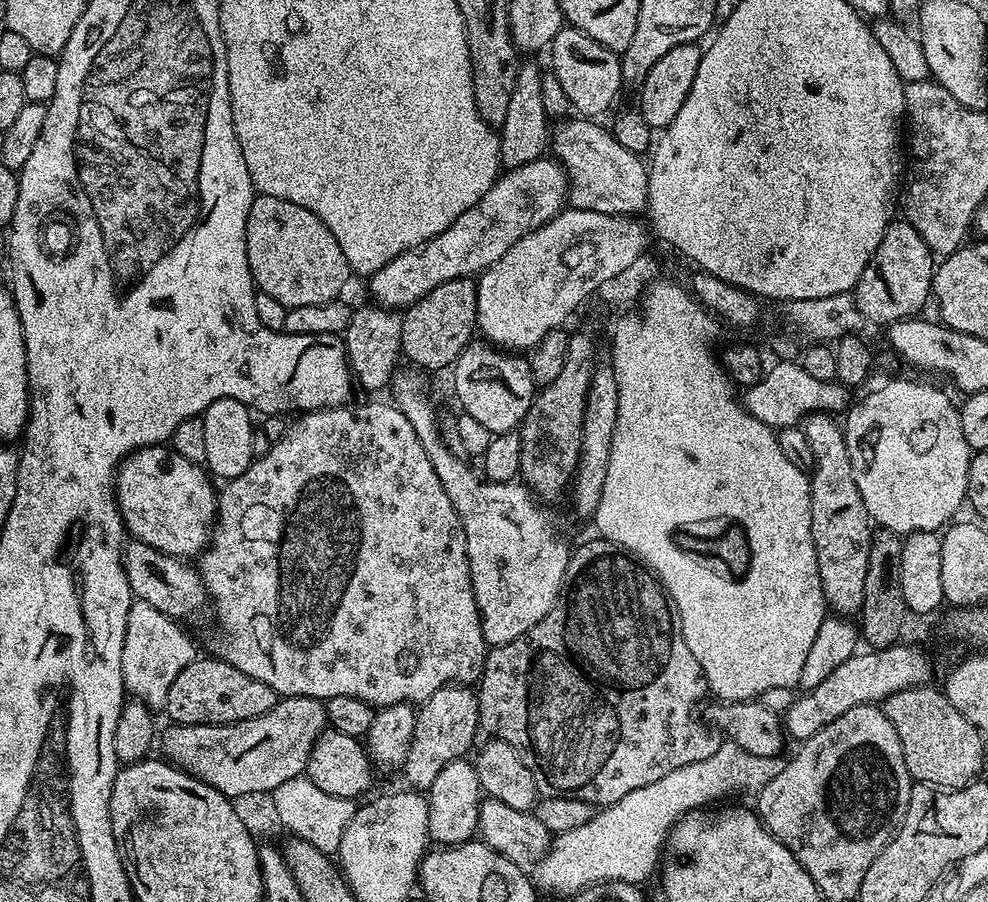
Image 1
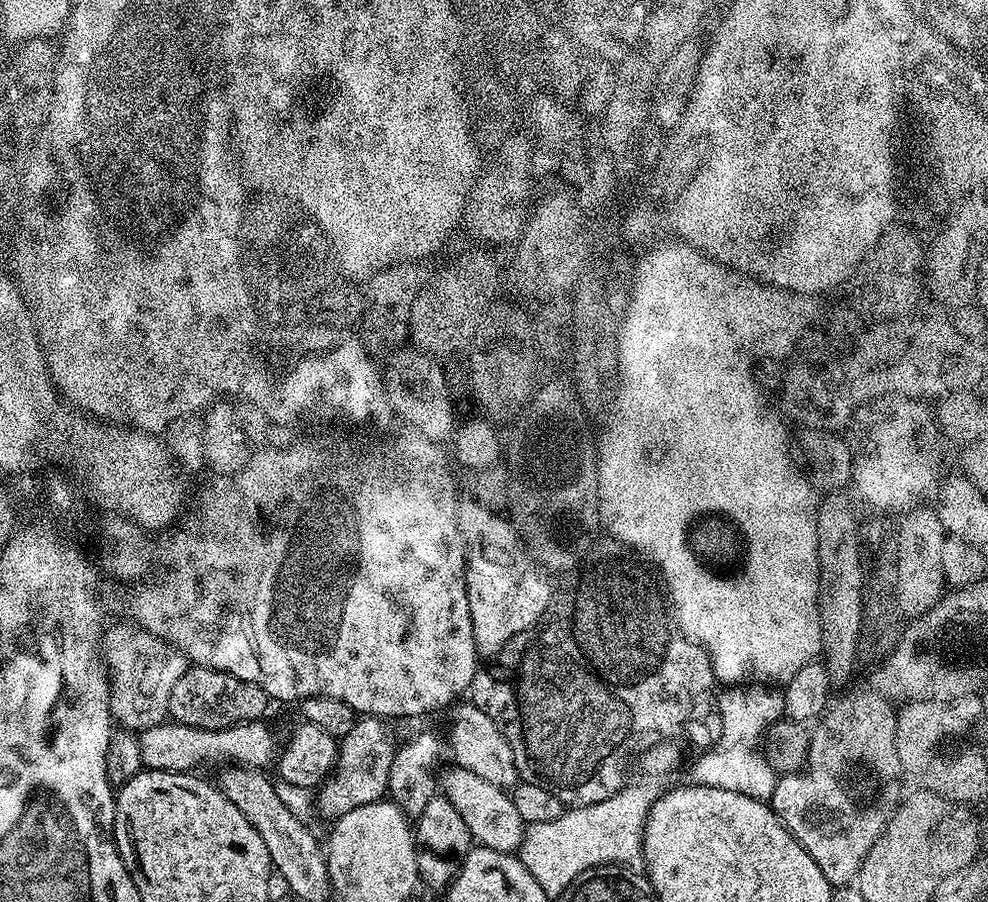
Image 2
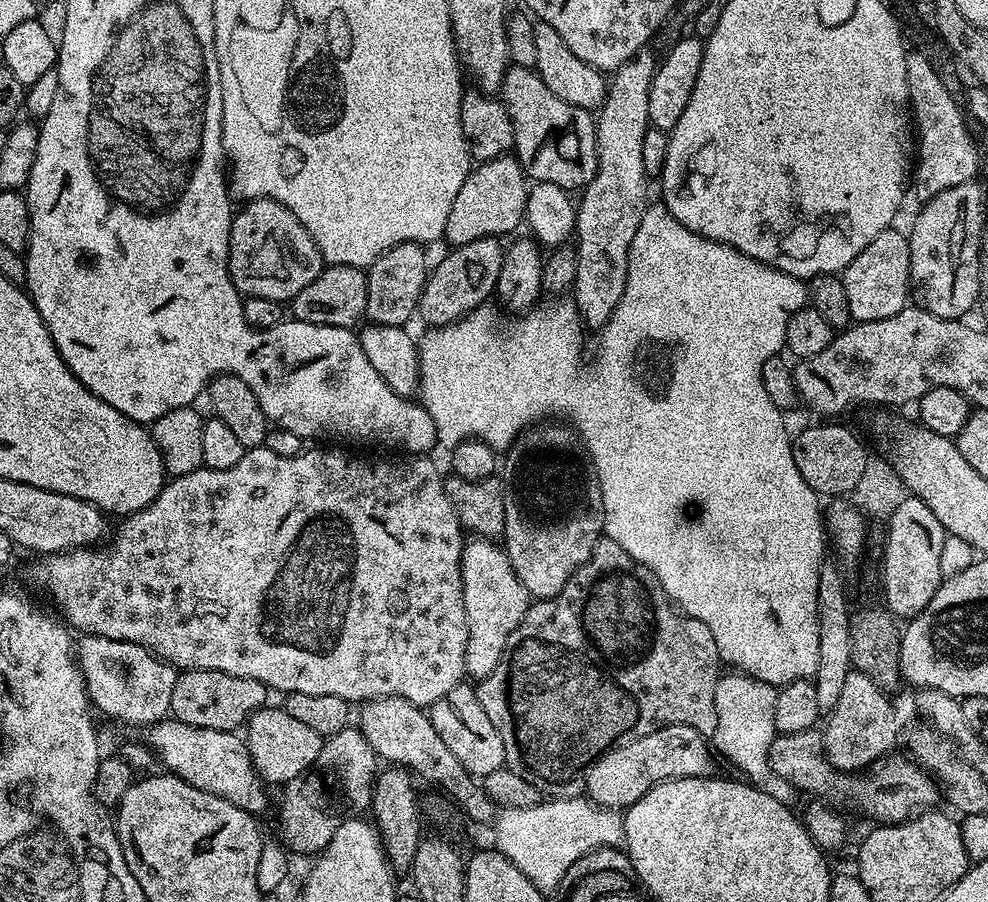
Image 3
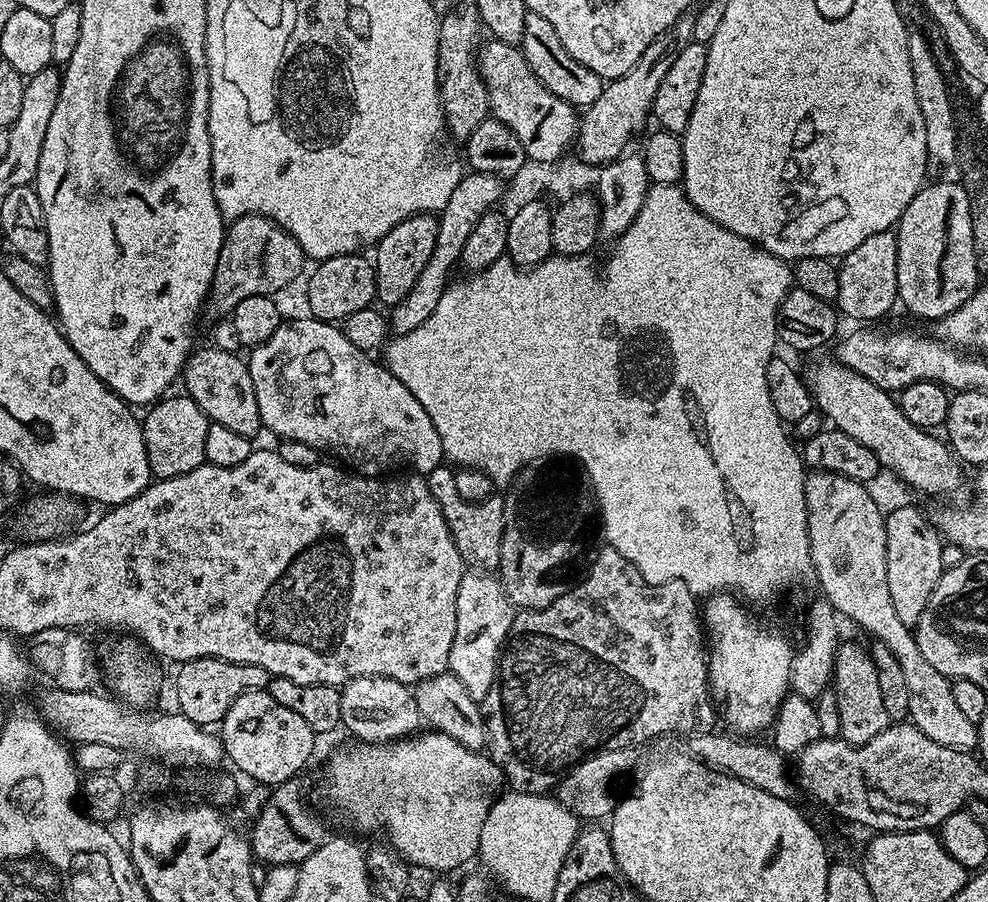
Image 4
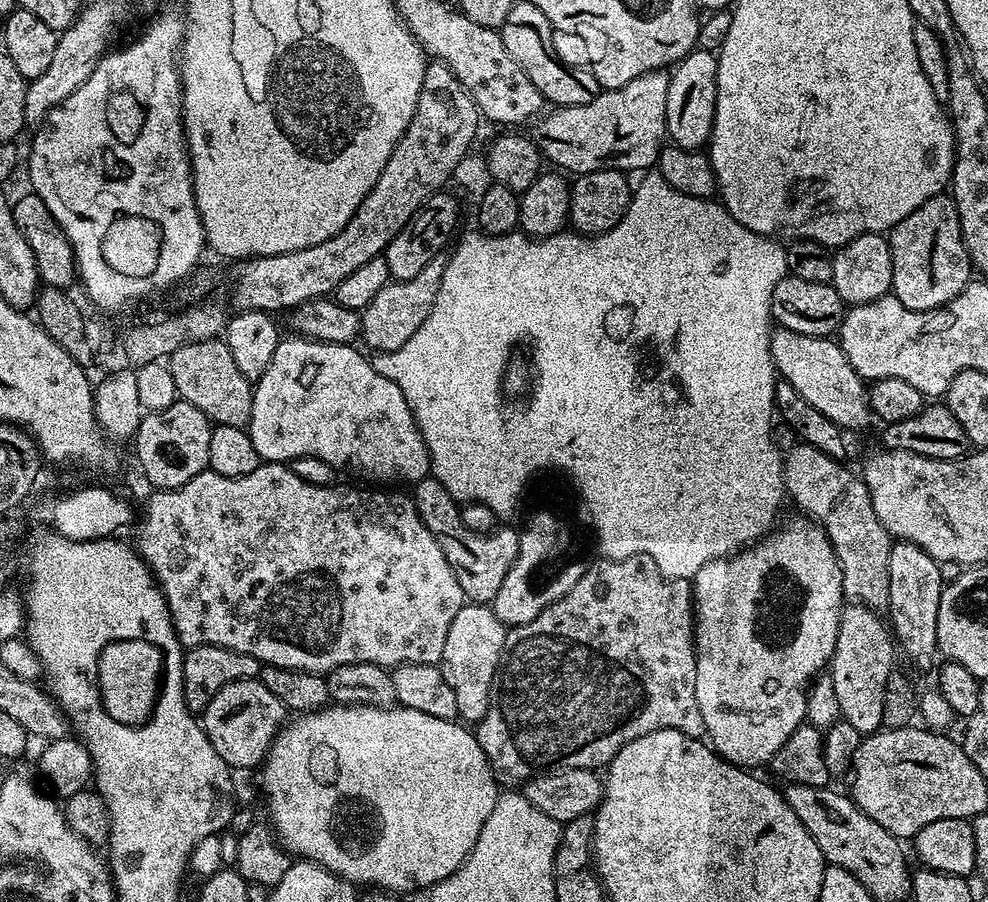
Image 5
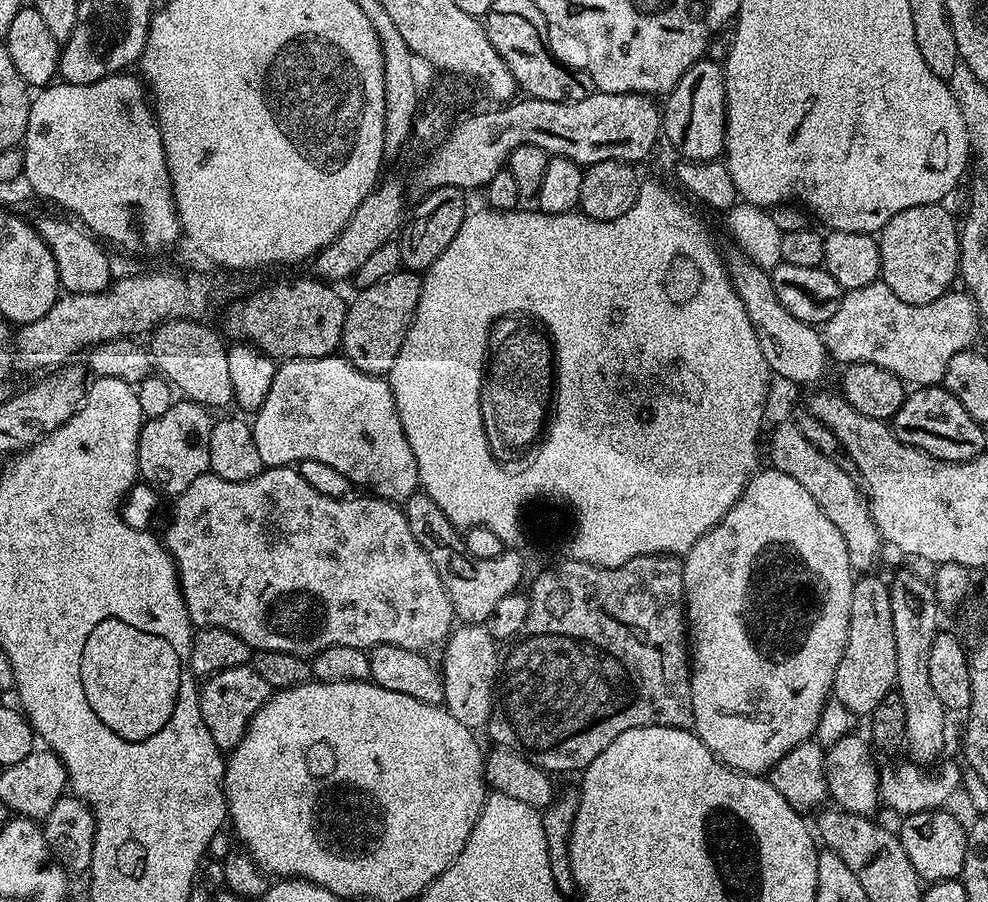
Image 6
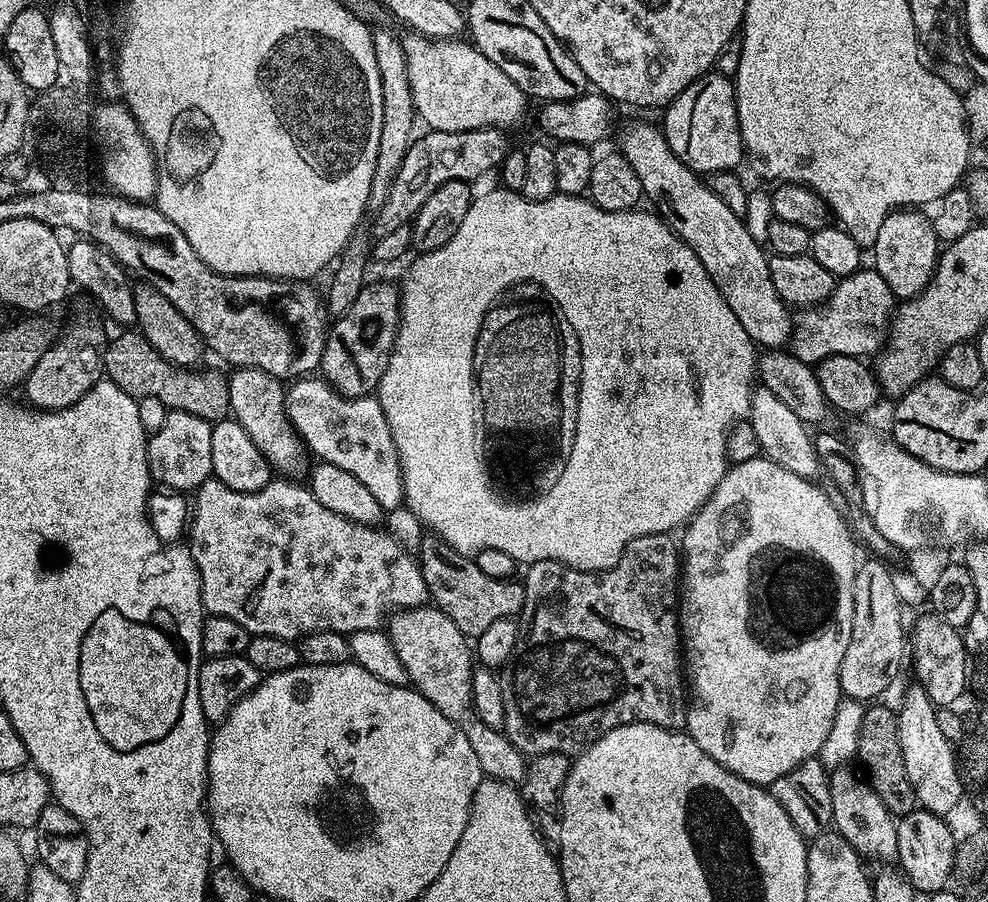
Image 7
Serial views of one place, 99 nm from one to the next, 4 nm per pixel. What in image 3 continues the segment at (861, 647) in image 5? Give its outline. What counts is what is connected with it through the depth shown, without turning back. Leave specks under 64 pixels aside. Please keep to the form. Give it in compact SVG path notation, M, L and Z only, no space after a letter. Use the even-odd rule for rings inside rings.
M855 670L846 674L838 706L827 713L823 721L824 728L822 724L822 751L833 768L856 774L871 769L877 761L893 751L891 748L896 740L896 712L888 700L891 699L878 686L874 686L874 682L866 678L866 674Z

